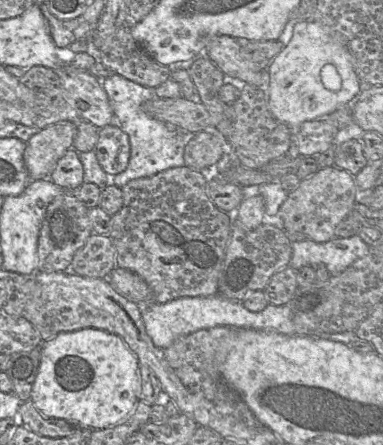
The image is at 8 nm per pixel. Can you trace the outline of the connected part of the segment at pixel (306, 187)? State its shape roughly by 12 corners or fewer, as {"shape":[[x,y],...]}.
{"shape":[[334,165],[288,193],[278,213],[292,243],[327,242],[358,197]]}

